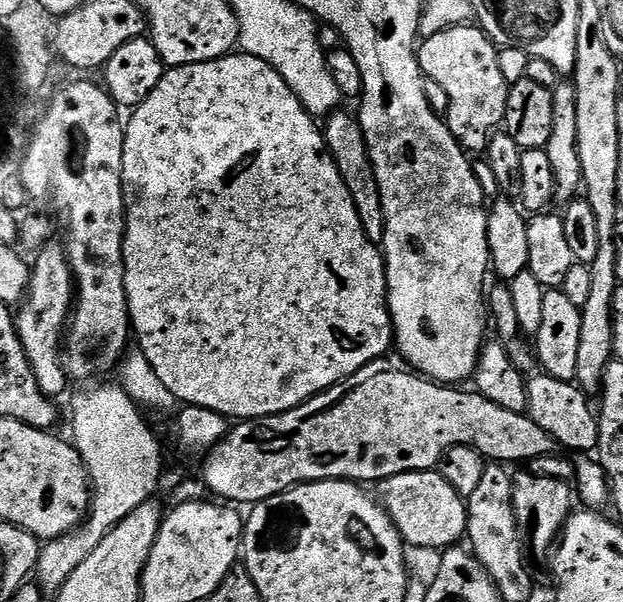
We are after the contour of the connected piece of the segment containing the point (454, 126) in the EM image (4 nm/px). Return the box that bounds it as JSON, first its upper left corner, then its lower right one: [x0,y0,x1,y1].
[416,24,510,153]

